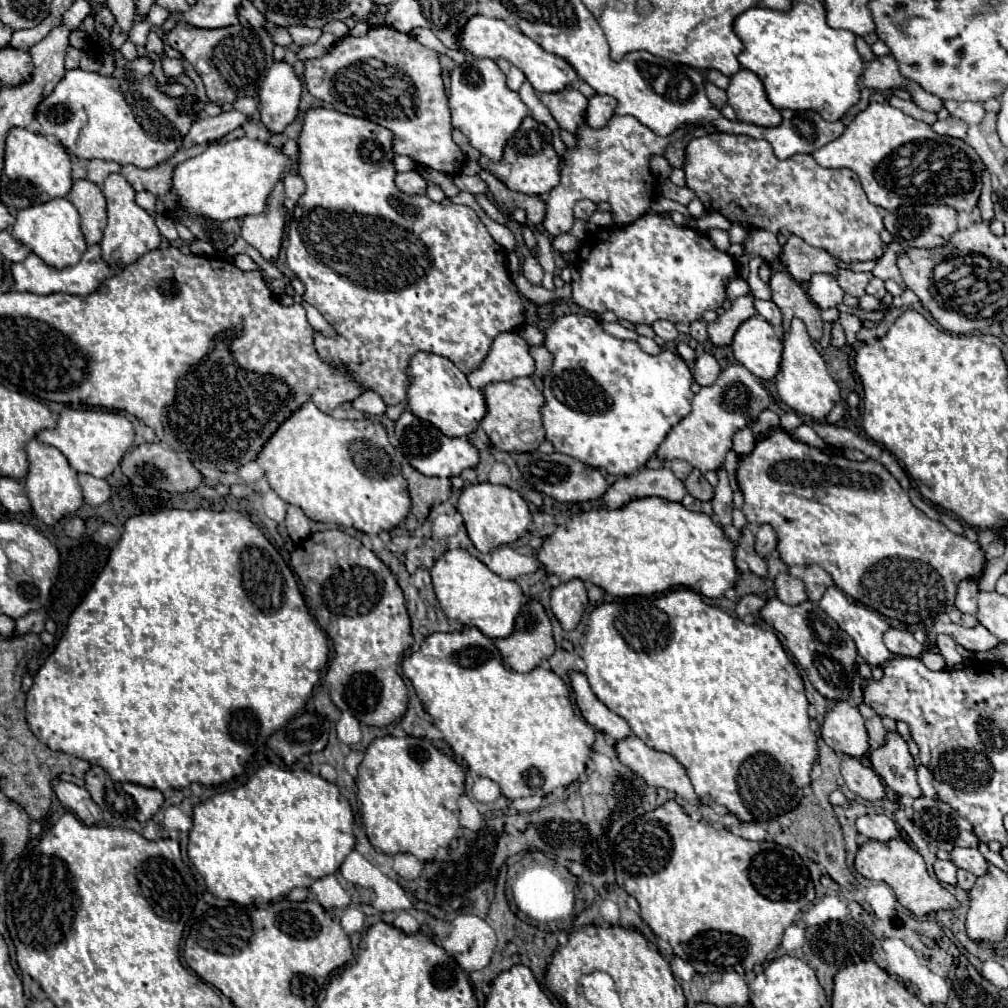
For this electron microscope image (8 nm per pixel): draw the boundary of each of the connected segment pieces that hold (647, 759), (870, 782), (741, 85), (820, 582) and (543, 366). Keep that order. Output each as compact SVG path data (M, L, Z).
M636 735L616 741L614 747L620 763L638 773L650 787L664 787L690 803L698 803L684 767L672 755L650 749Z
M844 757L842 759L842 777L852 793L856 793L862 799L882 799L884 797L884 787L880 777L866 765L862 765L860 759L856 757Z
M740 69L730 77L728 105L736 111L736 117L760 127L778 127L782 123L780 111L772 107L762 87L762 81L748 69Z
M806 565L804 567L804 577L802 577L804 585L806 585L806 595L812 603L818 603L826 591L826 587L834 585L834 581L830 579L830 575L818 567L818 565Z
M538 345L538 347L530 347L530 355L532 355L534 363L536 363L536 371L534 371L532 379L540 381L540 379L546 375L546 371L550 369L552 355L550 355L550 353L546 351L546 347L542 347L542 345Z

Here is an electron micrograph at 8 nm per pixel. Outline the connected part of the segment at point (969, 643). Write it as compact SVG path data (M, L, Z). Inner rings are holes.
M936 621L928 633L928 641L926 641L928 647L934 647L936 637L940 633L950 635L958 645L962 645L968 651L988 651L988 649L994 649L998 645L998 639L994 639L994 635L990 635L990 631L986 631L986 627L982 627L982 625L966 629L966 627L952 623L952 621L948 621L948 623Z

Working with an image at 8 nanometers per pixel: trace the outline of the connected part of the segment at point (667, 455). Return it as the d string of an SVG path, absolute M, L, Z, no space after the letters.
M730 365L726 367L720 377L710 387L702 387L692 399L692 411L680 423L676 423L670 433L666 435L664 443L656 449L654 457L662 461L682 459L688 461L698 471L716 471L726 457L726 451L732 447L732 435L736 429L746 427L752 419L760 415L770 403L770 395L744 365Z

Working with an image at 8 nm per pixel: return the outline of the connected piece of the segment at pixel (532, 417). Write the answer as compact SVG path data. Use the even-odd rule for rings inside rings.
M530 377L512 379L506 383L490 383L482 389L486 401L486 415L480 423L492 445L506 453L536 451L544 441L544 427L540 421L540 407L544 403L538 385Z

